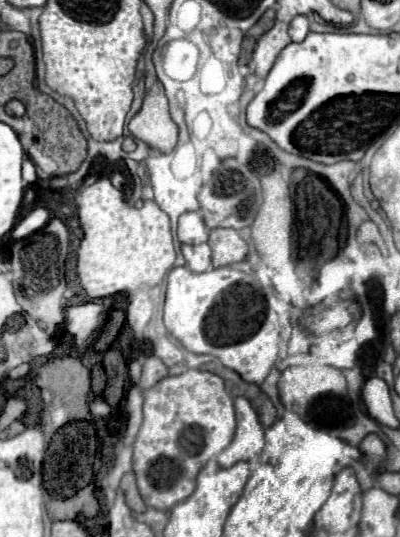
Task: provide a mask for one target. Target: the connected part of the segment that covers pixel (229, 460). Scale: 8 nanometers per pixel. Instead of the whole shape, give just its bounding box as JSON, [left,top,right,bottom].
[217,398,263,468]

